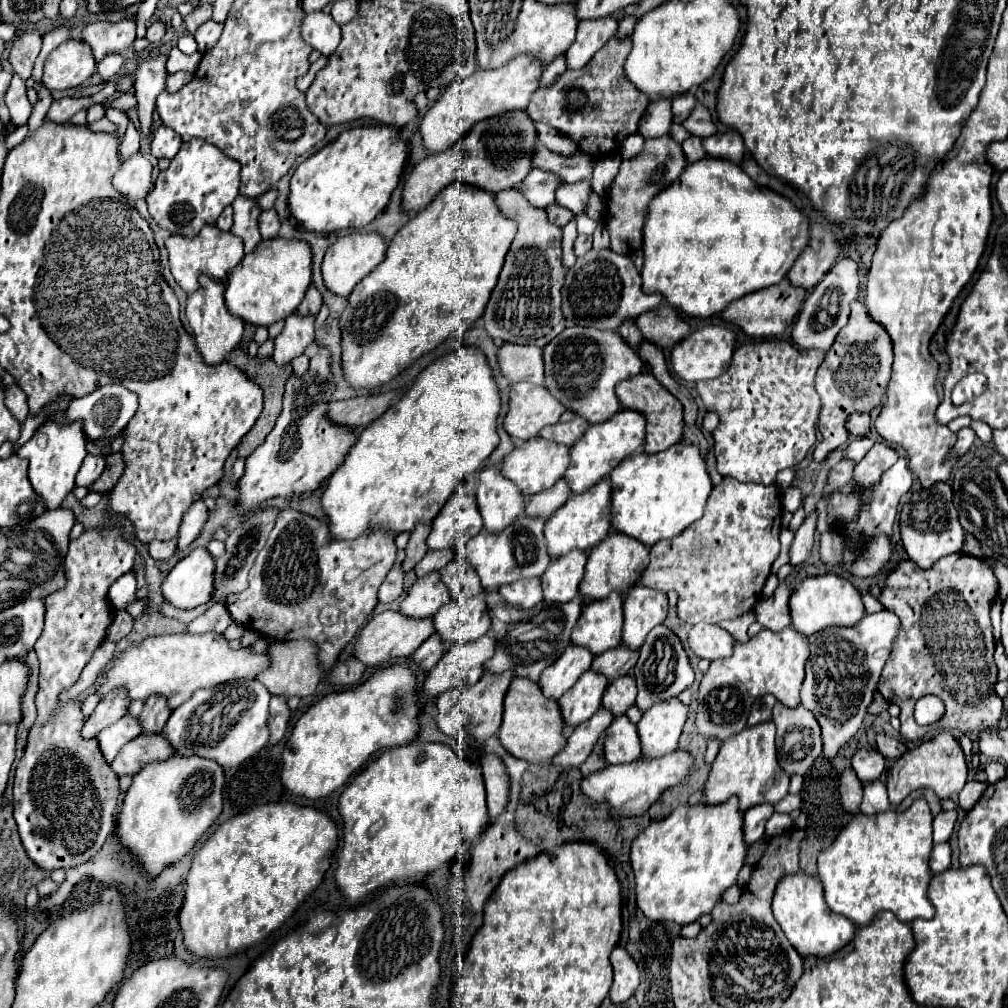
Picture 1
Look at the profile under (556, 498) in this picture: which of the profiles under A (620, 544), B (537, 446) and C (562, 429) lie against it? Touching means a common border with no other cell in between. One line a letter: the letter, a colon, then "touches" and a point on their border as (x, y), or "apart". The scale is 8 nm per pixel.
A: apart
B: touches (544, 490)
C: apart

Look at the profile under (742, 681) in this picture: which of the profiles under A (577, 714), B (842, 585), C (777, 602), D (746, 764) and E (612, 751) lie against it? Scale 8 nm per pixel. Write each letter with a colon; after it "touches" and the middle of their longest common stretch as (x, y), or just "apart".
A: apart
B: touches (799, 632)
C: touches (776, 631)
D: touches (734, 734)
E: apart

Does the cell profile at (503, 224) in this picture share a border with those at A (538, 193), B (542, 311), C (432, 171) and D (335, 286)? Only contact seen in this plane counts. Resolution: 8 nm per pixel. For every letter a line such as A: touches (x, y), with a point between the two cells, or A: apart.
A: apart
B: touches (505, 255)
C: touches (452, 182)
D: touches (370, 272)

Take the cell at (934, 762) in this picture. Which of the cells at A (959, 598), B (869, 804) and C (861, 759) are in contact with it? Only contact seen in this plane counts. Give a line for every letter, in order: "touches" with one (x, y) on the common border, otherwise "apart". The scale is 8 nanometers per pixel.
A: touches (936, 732)
B: touches (887, 794)
C: touches (885, 770)

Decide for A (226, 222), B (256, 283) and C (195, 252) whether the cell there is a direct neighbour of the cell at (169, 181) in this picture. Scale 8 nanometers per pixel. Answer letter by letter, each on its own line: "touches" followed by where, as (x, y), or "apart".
A: touches (221, 213)
B: apart
C: touches (194, 234)

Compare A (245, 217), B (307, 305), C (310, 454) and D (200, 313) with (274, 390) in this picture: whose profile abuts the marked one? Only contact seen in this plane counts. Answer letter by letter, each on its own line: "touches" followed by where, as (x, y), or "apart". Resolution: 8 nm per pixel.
A: apart
B: apart
C: touches (277, 415)
D: touches (231, 351)

